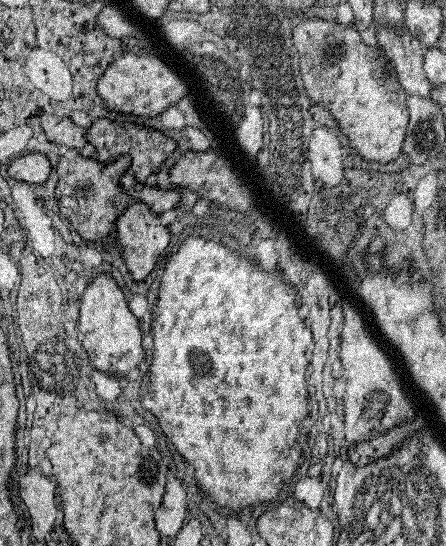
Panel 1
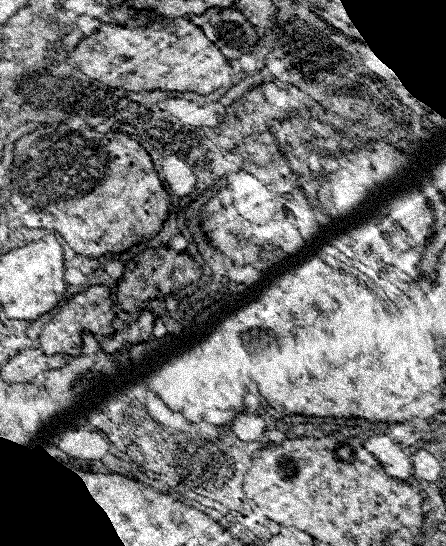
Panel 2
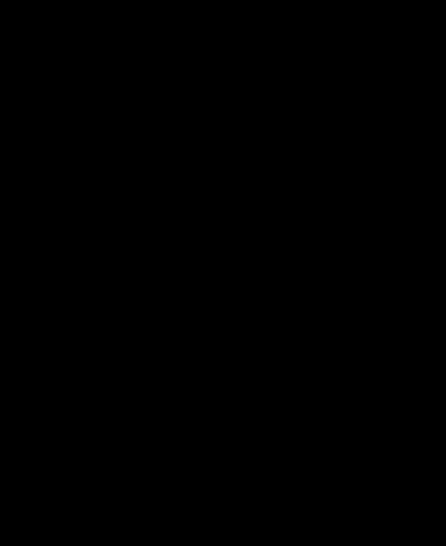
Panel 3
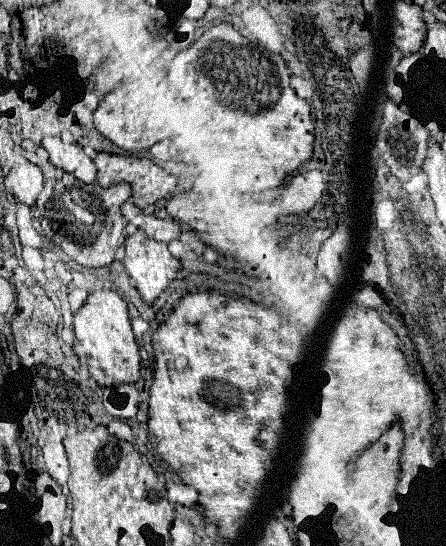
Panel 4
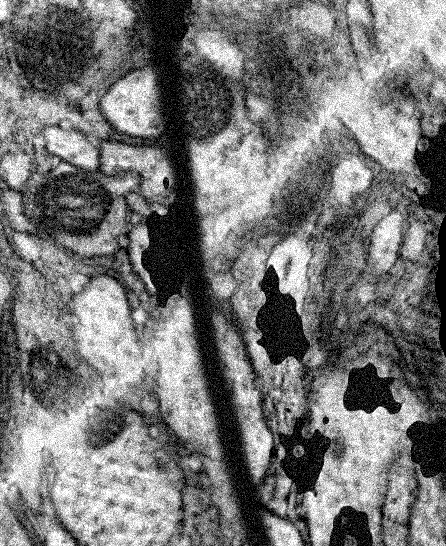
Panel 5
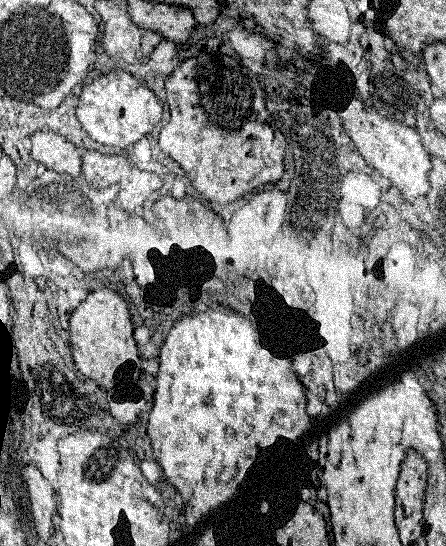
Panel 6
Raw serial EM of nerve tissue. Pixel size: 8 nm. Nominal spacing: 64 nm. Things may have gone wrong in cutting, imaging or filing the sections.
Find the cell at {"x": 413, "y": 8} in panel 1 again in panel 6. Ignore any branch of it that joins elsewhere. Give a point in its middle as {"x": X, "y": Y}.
{"x": 443, "y": 67}

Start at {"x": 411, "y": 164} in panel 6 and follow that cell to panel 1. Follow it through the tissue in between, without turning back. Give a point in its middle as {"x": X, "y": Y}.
{"x": 358, "y": 84}

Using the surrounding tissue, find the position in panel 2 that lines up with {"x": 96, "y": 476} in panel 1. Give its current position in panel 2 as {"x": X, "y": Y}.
{"x": 318, "y": 495}

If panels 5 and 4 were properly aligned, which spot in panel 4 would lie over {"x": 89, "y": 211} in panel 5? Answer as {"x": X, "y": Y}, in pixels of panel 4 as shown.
{"x": 90, "y": 223}

